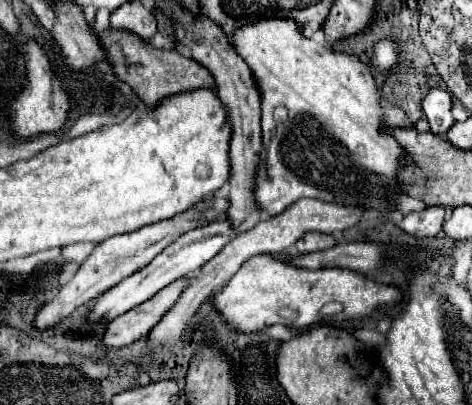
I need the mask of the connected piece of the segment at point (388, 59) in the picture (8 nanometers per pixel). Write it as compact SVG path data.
M383 39L383 41L379 41L379 43L375 45L373 65L375 65L381 73L385 73L387 69L391 69L391 67L395 65L397 55L399 55L399 51L397 51L397 43L391 41L391 39Z

